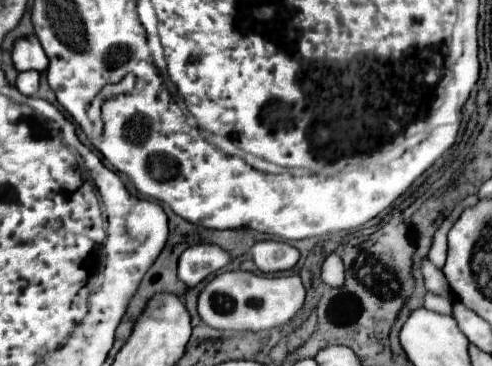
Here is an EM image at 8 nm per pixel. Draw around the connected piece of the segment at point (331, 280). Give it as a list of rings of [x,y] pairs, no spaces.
[[[329,253],[327,259],[323,261],[323,271],[321,277],[329,287],[341,287],[343,283],[343,275],[345,275],[345,267],[343,261],[337,253]]]

